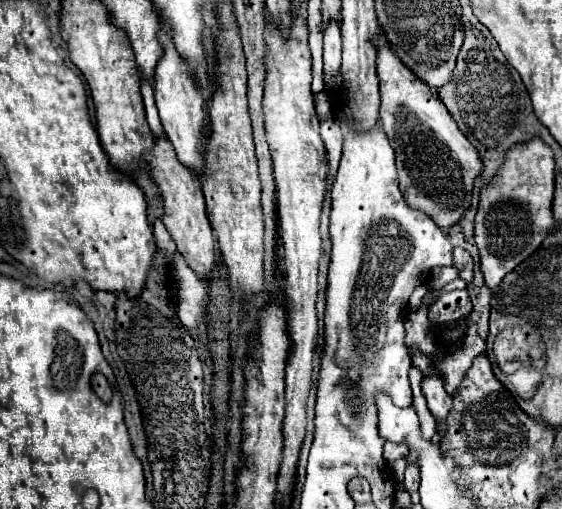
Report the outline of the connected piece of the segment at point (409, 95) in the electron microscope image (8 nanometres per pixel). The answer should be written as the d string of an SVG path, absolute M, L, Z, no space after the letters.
M378 32L374 36L376 48L376 74L380 80L380 122L396 154L396 170L400 180L400 192L406 202L428 214L442 230L456 224L472 200L472 184L482 170L478 152L458 130L454 118L432 92L402 60L392 52L386 36Z

